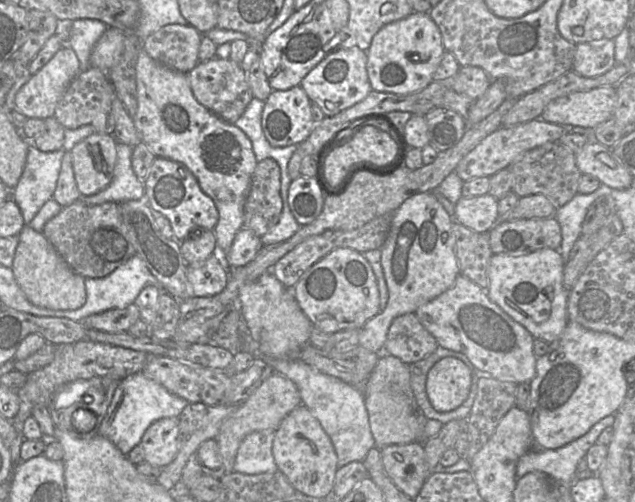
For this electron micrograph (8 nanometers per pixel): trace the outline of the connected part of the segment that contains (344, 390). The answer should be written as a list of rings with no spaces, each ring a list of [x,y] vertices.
[[[263,355],[257,357],[266,361],[275,372],[288,377],[296,384],[301,404],[309,409],[330,437],[338,458],[338,468],[353,461],[362,462],[369,450],[376,446],[365,407],[365,398],[360,389],[327,375],[299,359],[277,362]]]

